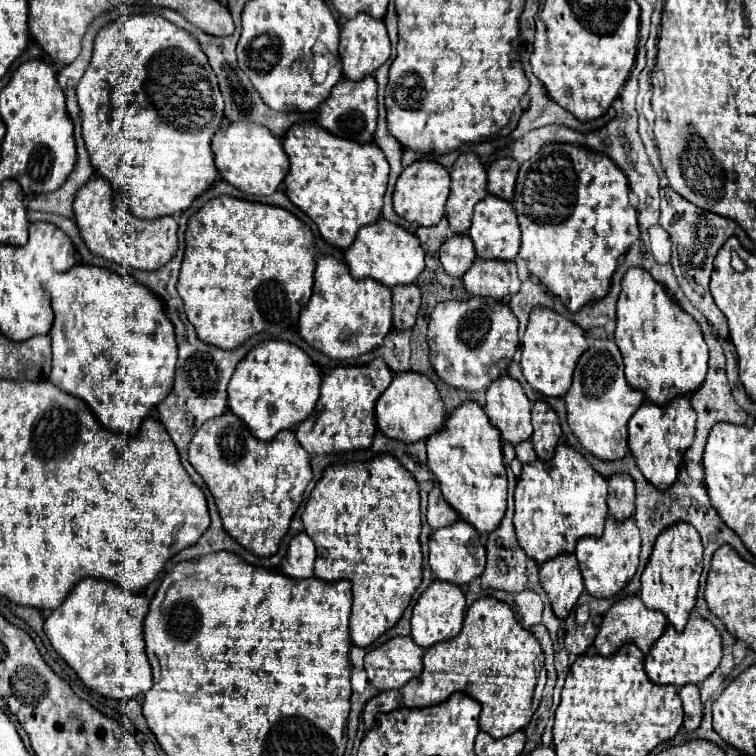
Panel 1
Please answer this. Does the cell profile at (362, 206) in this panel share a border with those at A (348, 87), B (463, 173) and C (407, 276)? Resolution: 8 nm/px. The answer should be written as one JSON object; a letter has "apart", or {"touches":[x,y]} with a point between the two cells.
{"A":{"touches":[342,137]},"B":"apart","C":{"touches":[359,231]}}

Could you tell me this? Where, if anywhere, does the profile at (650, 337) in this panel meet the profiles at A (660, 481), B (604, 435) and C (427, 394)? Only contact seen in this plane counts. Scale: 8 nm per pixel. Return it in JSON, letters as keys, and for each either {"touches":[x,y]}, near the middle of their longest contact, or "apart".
{"A":{"touches":[668,402]},"B":{"touches":[624,372]},"C":"apart"}

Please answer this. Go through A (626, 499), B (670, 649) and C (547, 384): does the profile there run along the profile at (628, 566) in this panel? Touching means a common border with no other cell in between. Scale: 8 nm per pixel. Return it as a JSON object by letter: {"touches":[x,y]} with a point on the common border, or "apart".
{"A":{"touches":[618,520]},"B":"apart","C":"apart"}

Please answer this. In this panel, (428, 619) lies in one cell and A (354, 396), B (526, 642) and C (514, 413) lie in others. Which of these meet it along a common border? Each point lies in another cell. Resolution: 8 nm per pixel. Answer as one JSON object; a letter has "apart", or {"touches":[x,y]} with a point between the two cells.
{"A":"apart","B":{"touches":[453,637]},"C":"apart"}

